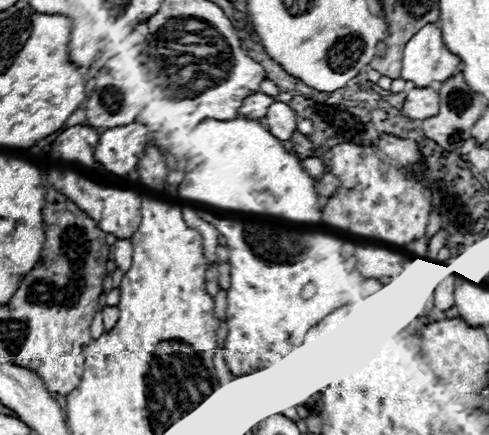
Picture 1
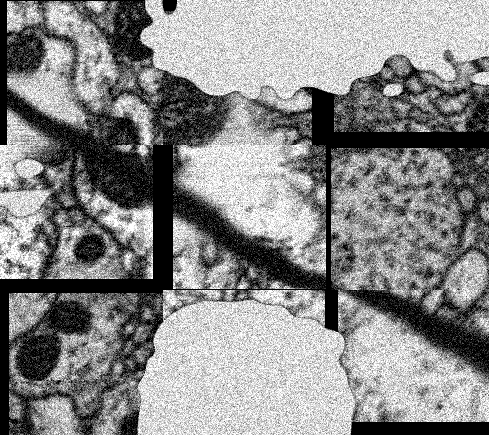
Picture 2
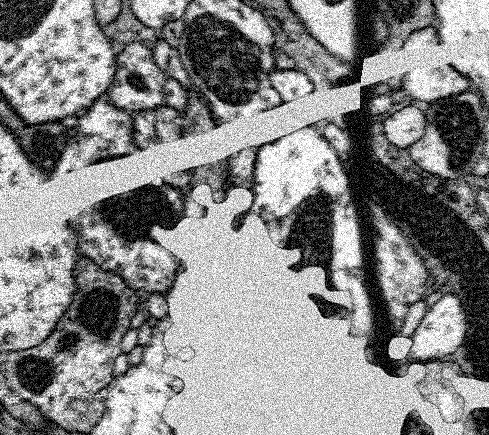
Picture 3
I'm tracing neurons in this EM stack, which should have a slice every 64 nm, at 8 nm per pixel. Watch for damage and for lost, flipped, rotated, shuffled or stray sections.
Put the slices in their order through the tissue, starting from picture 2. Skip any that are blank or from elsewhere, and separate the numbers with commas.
2, 1, 3

